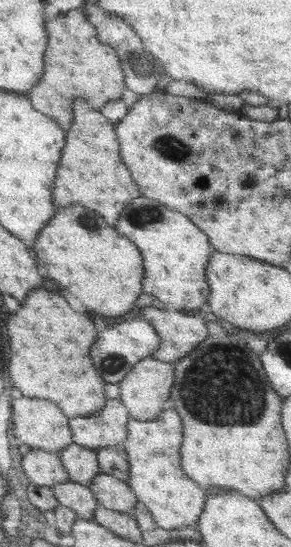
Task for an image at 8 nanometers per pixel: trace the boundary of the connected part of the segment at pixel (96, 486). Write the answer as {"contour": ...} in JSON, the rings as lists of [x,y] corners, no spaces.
{"contour":[[[102,473],[91,484],[99,502],[106,508],[133,514],[139,505],[136,491],[129,481],[116,478],[116,475]]]}

